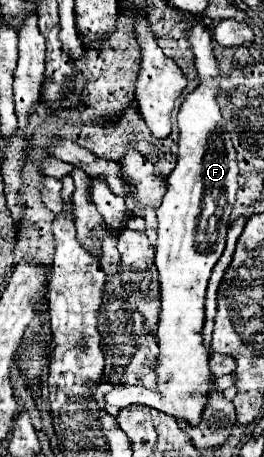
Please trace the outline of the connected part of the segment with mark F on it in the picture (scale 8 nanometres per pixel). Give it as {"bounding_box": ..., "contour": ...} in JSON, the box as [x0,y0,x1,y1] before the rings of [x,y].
{"bounding_box":[106,25,238,425],"contour":[[[196,25],[192,27],[188,41],[196,57],[200,87],[184,99],[178,111],[178,163],[168,177],[168,189],[164,193],[162,205],[156,209],[160,221],[156,245],[160,313],[156,329],[158,355],[154,363],[158,385],[156,389],[116,385],[106,395],[106,403],[120,409],[128,405],[146,405],[178,421],[184,421],[186,425],[198,425],[202,421],[202,411],[208,403],[208,395],[216,391],[216,377],[208,367],[210,353],[202,341],[202,327],[206,319],[204,297],[212,267],[224,251],[228,219],[238,189],[238,165],[230,133],[224,127],[224,119],[216,103],[218,65],[210,47],[210,31],[204,25]]]}

